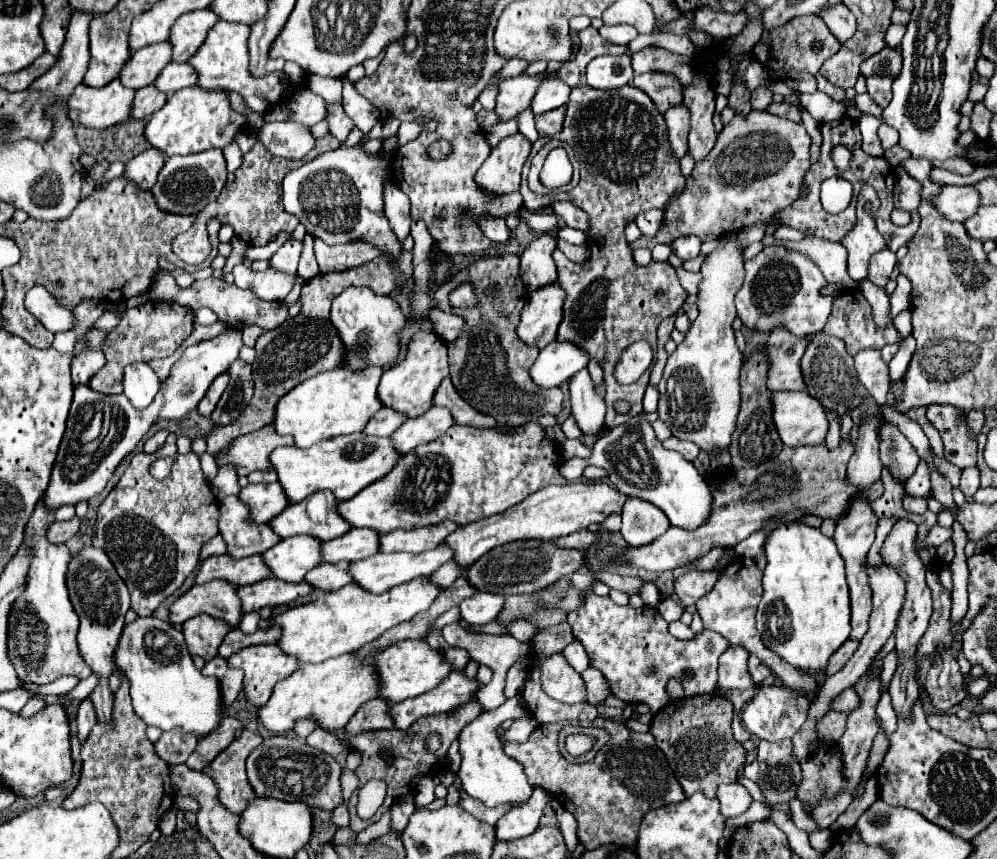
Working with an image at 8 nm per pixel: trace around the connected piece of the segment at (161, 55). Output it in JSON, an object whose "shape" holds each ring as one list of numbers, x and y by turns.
{"shape":[[168,41,154,43,148,47,142,47,130,57,130,61,122,67,120,81,128,89,140,89,146,85,152,85,164,65,168,65,172,59,172,45]]}

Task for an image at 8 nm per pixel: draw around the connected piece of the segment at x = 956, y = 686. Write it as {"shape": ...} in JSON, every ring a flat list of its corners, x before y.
{"shape":[[928,567,926,569,926,582,932,593,932,617,930,617,930,625,928,631,924,633,924,637,920,639,918,645,918,653,916,653,916,661,918,661,918,681,926,687,934,707,938,711,952,711,958,703,962,703,962,699,966,697,966,687,964,687,964,677,960,673,960,667,956,663,956,651,960,647,960,635,956,637,958,641,954,641,952,633,950,633,950,605,952,605,952,597,950,593,940,585,938,581,938,571]]}

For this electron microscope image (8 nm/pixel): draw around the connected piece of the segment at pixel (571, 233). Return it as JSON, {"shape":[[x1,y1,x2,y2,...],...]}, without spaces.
{"shape":[[565,226,563,228,560,228,558,231,557,236,565,240,569,243,575,244,575,245,580,245,586,243,586,235,584,232]]}

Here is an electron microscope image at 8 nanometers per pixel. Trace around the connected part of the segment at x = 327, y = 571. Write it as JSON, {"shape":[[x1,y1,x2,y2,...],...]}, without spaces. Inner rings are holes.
{"shape":[[320,563,314,569,310,569,304,577,308,585,314,585,322,591,336,591,348,583,352,583,352,577,348,573,348,563]]}

